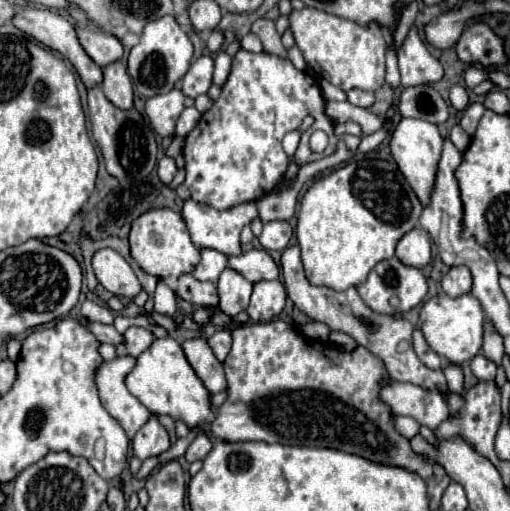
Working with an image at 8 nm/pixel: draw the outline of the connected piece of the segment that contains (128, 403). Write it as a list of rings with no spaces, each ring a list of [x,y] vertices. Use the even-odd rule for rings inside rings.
[[[118,357],[114,361],[104,361],[96,371],[96,385],[106,411],[116,417],[126,435],[132,439],[136,431],[150,419],[150,411],[126,389],[126,375],[136,365],[136,357]]]

